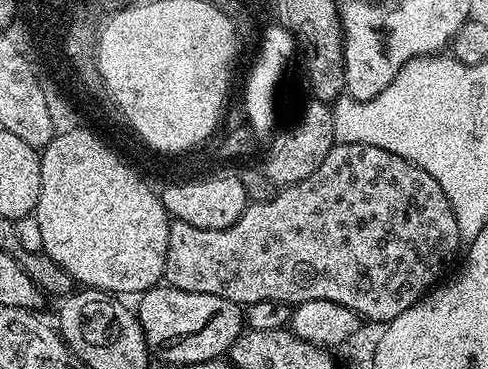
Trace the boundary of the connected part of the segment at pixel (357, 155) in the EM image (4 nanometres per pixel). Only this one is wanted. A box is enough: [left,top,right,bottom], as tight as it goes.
[164,142,462,324]

